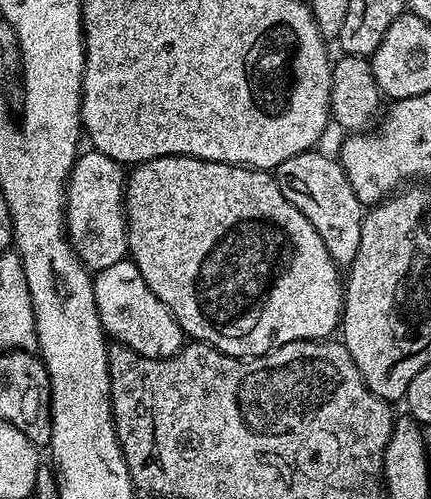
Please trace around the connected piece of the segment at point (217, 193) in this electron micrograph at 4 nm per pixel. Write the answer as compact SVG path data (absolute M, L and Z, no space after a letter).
M170 157L170 158L168 158L168 159L152 159L152 160L151 160L151 161L147 161L147 162L146 162L146 163L138 163L138 164L136 164L136 166L134 166L134 167L133 167L133 168L132 168L132 170L130 170L130 171L129 171L129 172L128 172L128 175L127 175L127 226L128 226L128 229L129 229L129 250L128 250L128 252L127 252L127 255L128 255L128 258L130 258L130 259L132 259L132 260L133 260L133 262L134 262L134 263L136 263L136 264L137 264L137 268L138 268L138 269L139 269L139 273L143 273L143 281L147 281L147 285L148 285L148 286L149 286L149 288L150 288L150 289L151 289L151 293L155 293L155 297L159 297L159 301L163 301L163 305L167 305L167 309L168 309L168 310L169 310L169 312L170 312L170 313L171 313L171 314L172 314L172 315L173 315L173 316L174 316L174 317L176 317L176 319L177 319L177 323L178 323L178 324L179 324L179 325L180 325L180 326L181 326L181 328L183 328L183 330L184 330L184 332L185 332L185 334L186 334L186 336L189 336L189 337L192 337L192 338L193 338L193 339L194 339L194 340L196 340L196 342L198 342L198 343L210 343L210 344L211 344L211 346L212 346L212 347L214 347L214 348L215 348L215 349L219 349L219 350L220 350L220 351L225 351L225 352L227 352L227 354L229 354L229 355L230 355L230 356L231 356L231 357L235 357L235 358L236 358L236 359L253 359L253 358L255 358L255 356L257 356L257 355L264 355L264 354L265 354L265 352L267 352L267 351L273 351L273 350L274 350L274 349L275 349L275 348L276 348L276 347L279 347L279 346L281 346L281 344L283 344L283 343L290 343L290 342L291 342L291 341L299 341L299 340L300 340L300 339L329 339L329 338L330 338L330 336L332 336L332 334L331 334L331 333L332 333L332 331L334 331L334 332L336 332L336 331L337 331L337 330L338 330L338 327L339 327L339 312L340 312L340 311L341 311L341 310L342 310L342 307L343 307L343 291L342 291L342 288L341 288L341 287L340 287L340 286L339 286L339 279L338 279L338 283L337 283L337 274L339 274L339 268L338 268L338 266L337 266L337 264L336 264L336 263L334 263L334 262L332 262L332 261L331 261L331 260L330 260L330 258L329 258L329 254L328 254L328 253L327 253L327 249L326 249L326 248L325 248L325 247L322 247L322 246L321 246L321 238L320 238L320 237L319 237L319 233L315 233L315 232L314 232L314 231L313 231L313 227L312 227L312 225L311 225L311 224L310 224L310 223L306 223L306 222L305 222L305 219L304 219L304 218L303 218L303 216L301 216L301 215L298 215L298 213L297 213L297 211L296 211L296 210L295 210L295 209L294 209L294 208L293 208L293 207L290 207L290 206L289 206L289 202L287 202L287 200L286 200L286 199L282 199L282 198L281 198L281 190L280 190L280 189L279 189L279 185L278 185L278 184L277 184L277 183L276 183L276 182L275 182L275 179L274 179L274 176L273 176L273 175L272 175L272 174L269 174L269 173L258 173L258 172L257 172L257 171L256 171L256 170L254 170L254 168L252 168L252 167L230 167L230 166L228 166L228 165L226 165L226 164L224 164L224 163L220 163L220 162L219 162L219 161L203 161L203 160L202 160L202 159L187 159L187 158L184 158L184 157Z

